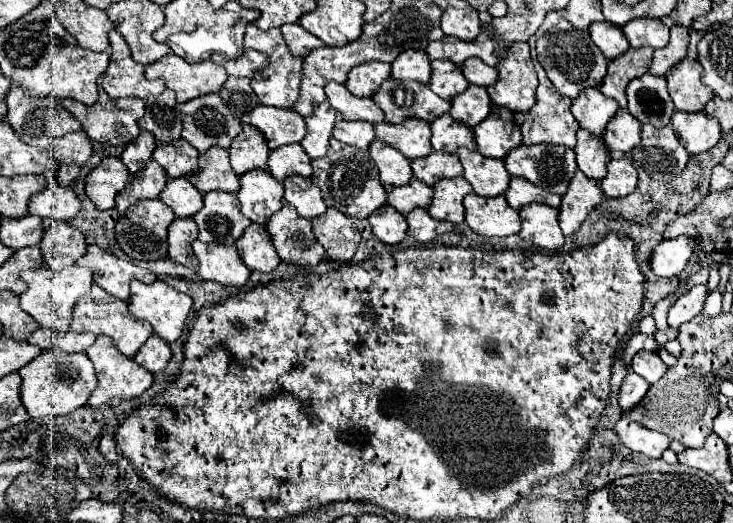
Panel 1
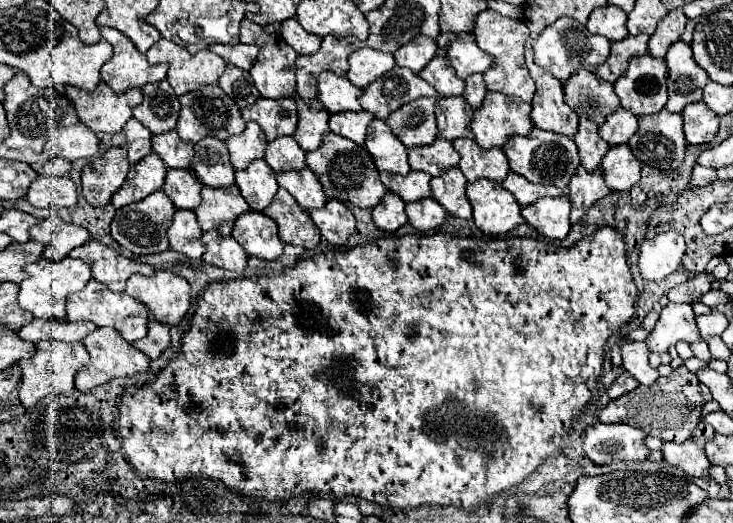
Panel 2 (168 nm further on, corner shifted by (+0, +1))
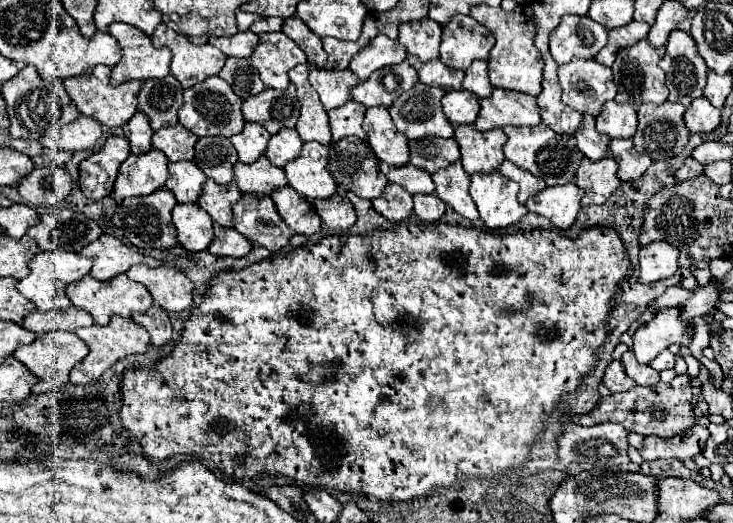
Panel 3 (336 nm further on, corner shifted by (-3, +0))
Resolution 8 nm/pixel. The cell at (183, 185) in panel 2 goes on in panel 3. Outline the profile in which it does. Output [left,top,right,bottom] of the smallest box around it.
[166,162,206,202]

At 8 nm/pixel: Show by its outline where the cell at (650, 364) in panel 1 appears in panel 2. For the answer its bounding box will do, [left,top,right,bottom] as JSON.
[623,341,659,385]

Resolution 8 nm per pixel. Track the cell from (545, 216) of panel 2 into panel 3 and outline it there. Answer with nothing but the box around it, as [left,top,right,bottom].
[526,184,584,230]

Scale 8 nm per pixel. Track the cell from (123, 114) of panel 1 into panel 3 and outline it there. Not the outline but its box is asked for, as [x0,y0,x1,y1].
[64,64,142,128]

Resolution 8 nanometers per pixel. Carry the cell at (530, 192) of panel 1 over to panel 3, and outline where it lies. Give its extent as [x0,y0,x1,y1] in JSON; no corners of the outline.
[498,160,546,204]

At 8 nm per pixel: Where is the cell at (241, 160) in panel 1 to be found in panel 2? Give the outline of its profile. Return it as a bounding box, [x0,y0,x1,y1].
[227,121,267,169]

